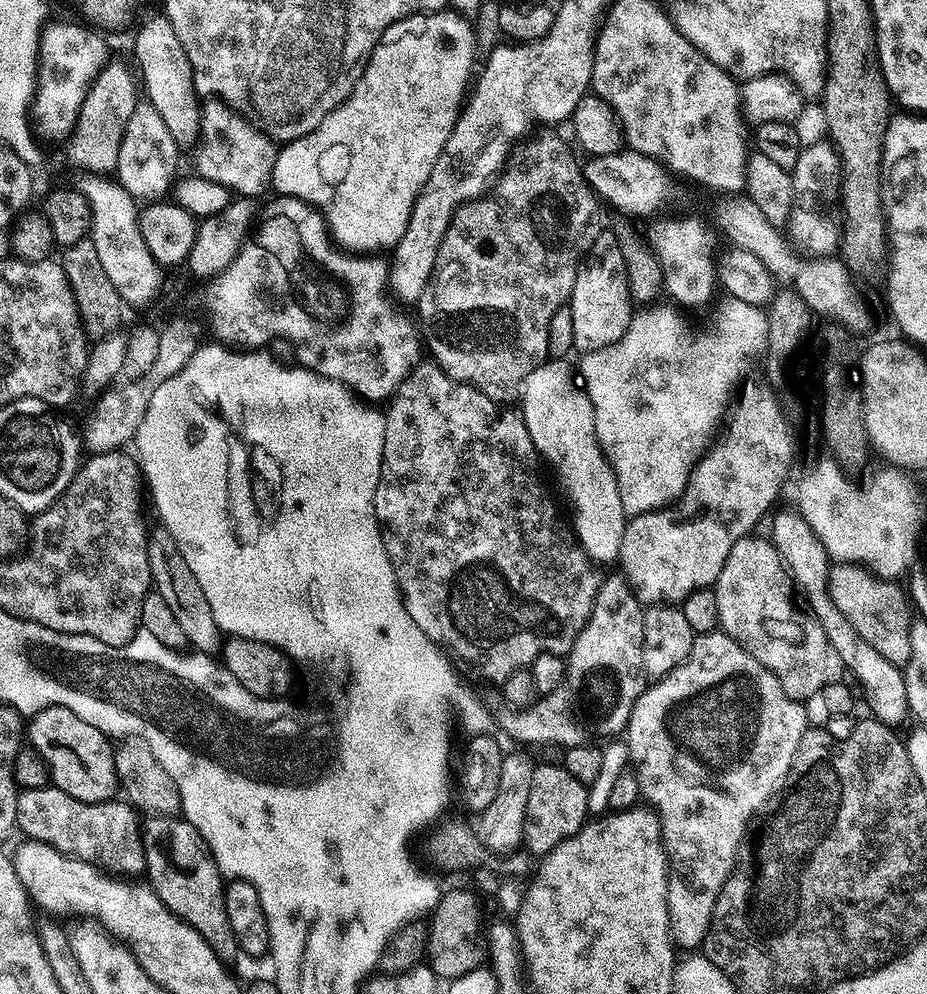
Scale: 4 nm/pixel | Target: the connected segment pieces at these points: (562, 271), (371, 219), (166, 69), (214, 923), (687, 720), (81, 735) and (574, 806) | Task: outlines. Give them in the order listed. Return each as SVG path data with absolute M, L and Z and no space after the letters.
M536 136L525 139L513 151L505 164L503 172L495 181L494 187L479 200L472 200L469 204L463 204L452 215L452 225L446 230L446 234L440 243L438 258L432 268L430 287L426 292L426 300L432 303L432 316L436 319L436 325L426 332L426 348L432 351L431 359L439 364L440 369L450 378L459 380L461 384L474 386L482 394L486 394L497 402L508 402L512 395L517 395L518 385L528 377L533 370L549 359L548 335L550 334L550 318L558 314L558 310L565 307L572 299L574 282L585 256L588 255L588 247L596 241L602 231L602 225L596 221L601 205L597 197L584 185L584 180L576 166L576 160L572 152L556 136Z
M451 10L426 12L394 22L394 26L390 26L382 34L380 45L370 54L366 70L347 100L338 105L333 112L326 114L326 118L322 118L320 125L310 134L297 140L287 141L277 151L276 161L272 166L271 187L273 189L276 187L280 196L293 196L319 210L328 223L333 239L344 249L352 252L372 252L378 250L376 249L378 247L388 248L387 250L395 249L402 234L406 234L406 226L410 222L414 202L422 186L426 186L426 178L430 178L430 170L434 170L434 162L438 162L438 154L442 154L442 146L446 146L446 138L450 138L450 130L454 130L456 119L466 103L466 93L474 76L472 59L476 56L476 36L472 33L472 27L474 27L473 21Z
M163 14L150 17L137 30L132 48L136 51L135 67L138 69L147 103L152 104L158 114L162 114L162 122L166 122L170 134L174 134L177 145L191 145L200 134L202 108L199 103L196 105L196 92L192 89L193 65L188 63L182 44L178 42L178 34L174 34L174 26L170 26L168 17Z
M149 815L140 829L141 844L144 847L144 872L147 883L162 898L162 902L178 918L182 918L225 962L232 962L241 955L234 930L230 930L230 918L226 918L224 901L225 877L218 870L214 858L208 853L206 842L190 822L174 816Z
M717 630L715 632L705 632L697 635L694 646L690 650L690 654L686 658L684 664L680 664L674 670L670 670L670 674L659 677L655 682L649 683L645 687L644 693L636 700L636 705L632 707L632 713L628 719L628 726L626 729L626 743L628 745L628 758L631 767L636 773L638 778L638 786L640 787L641 797L654 809L657 816L660 817L660 833L664 839L664 850L668 854L668 917L670 918L670 934L672 935L672 943L677 949L683 950L683 948L692 948L688 950L696 950L703 945L706 934L708 933L708 927L712 921L712 915L714 914L714 902L718 902L718 894L722 890L722 886L730 878L732 869L736 867L738 863L738 857L736 855L740 852L740 843L744 840L744 831L748 828L748 823L752 820L752 815L767 802L768 799L779 797L783 793L788 782L788 771L790 766L794 762L794 750L798 750L798 742L804 737L804 733L809 731L810 724L808 724L808 712L804 709L805 705L798 700L792 700L786 694L786 690L782 690L782 686L778 682L778 678L770 670L766 670L766 666L762 666L762 662L758 662L758 658L754 658L751 654L745 650L744 645L739 640L730 638L723 630Z
M50 706L43 708L41 712L31 717L26 724L26 740L30 743L31 751L43 761L48 769L48 779L51 787L55 788L57 793L78 798L82 802L97 804L103 800L111 800L117 795L118 785L116 783L116 771L114 770L114 760L112 754L113 745L108 745L109 737L100 732L90 722L82 722L74 710L66 710L62 706Z
M537 763L533 767L522 841L523 847L525 849L528 847L527 851L533 857L536 855L536 858L543 858L563 840L569 840L579 828L584 827L589 816L587 787L582 782L578 782L574 774L567 772L559 763Z

